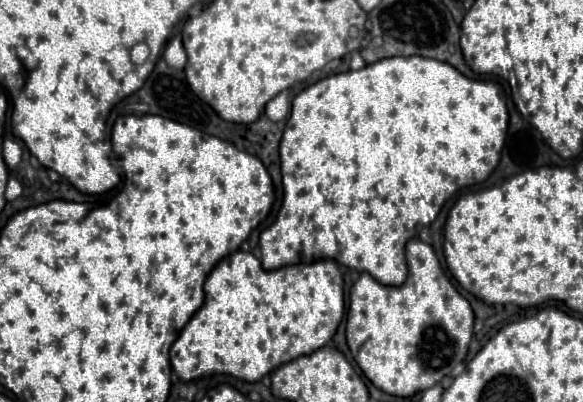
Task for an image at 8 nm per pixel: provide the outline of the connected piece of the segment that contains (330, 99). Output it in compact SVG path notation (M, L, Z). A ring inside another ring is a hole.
M422 55L386 57L358 71L346 71L346 73L320 79L318 83L300 91L292 101L292 113L286 121L286 129L280 141L284 203L282 203L282 209L276 221L260 233L262 267L274 269L274 267L290 265L290 263L300 263L300 261L310 263L314 259L324 257L324 259L336 259L338 263L352 267L356 271L366 271L384 285L402 285L408 275L406 257L404 257L406 241L416 237L424 225L430 225L436 219L438 211L442 209L444 201L450 199L458 189L482 183L494 171L494 167L500 161L500 149L504 147L506 129L508 129L506 99L504 99L504 91L494 81L468 79L450 63L442 63L430 57L422 57Z

